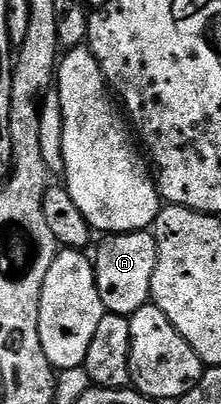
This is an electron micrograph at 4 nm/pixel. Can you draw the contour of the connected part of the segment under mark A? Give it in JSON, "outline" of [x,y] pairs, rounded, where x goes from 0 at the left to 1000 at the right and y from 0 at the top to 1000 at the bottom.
{"outline":[[[602,569],[575,579],[502,579],[457,594],[443,631],[421,631],[416,646],[462,765],[502,777],[611,777],[683,745],[688,683],[715,651],[697,582],[679,569]]]}

